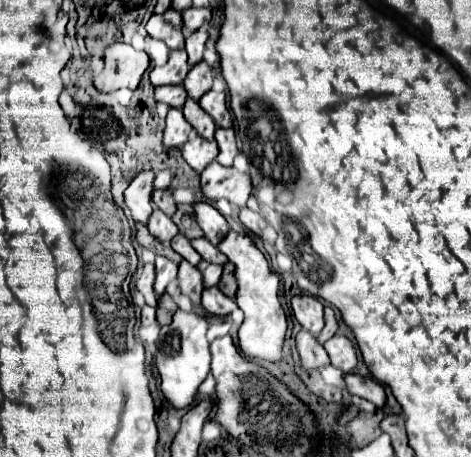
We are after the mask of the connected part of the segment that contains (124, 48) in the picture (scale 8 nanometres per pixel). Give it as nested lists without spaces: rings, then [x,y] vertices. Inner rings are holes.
[[[114,43],[104,53],[106,69],[104,69],[104,83],[98,89],[114,91],[120,87],[136,89],[144,71],[148,69],[148,55],[144,51],[136,51],[132,45]]]

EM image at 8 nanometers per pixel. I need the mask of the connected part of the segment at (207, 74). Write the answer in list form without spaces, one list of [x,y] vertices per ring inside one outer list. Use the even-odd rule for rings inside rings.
[[[200,61],[190,69],[188,77],[184,79],[184,89],[188,97],[192,97],[194,101],[200,101],[200,97],[208,93],[210,87],[212,87],[212,71],[206,61]]]

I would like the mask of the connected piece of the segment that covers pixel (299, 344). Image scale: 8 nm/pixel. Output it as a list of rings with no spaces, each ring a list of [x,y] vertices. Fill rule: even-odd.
[[[304,329],[296,335],[296,349],[298,349],[300,365],[302,365],[304,371],[330,365],[328,355],[324,353],[324,347],[316,341],[314,335],[310,335],[310,333],[304,331]]]

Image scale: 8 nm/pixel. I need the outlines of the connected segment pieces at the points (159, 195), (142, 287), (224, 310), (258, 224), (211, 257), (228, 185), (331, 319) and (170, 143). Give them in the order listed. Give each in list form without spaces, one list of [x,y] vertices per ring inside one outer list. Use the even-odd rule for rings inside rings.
[[[154,191],[154,193],[152,193],[152,201],[154,201],[154,205],[156,205],[160,211],[164,211],[168,217],[172,217],[172,215],[176,213],[176,203],[174,203],[174,199],[172,199],[172,195],[170,195],[168,191]]]
[[[150,263],[150,265],[144,265],[144,269],[142,269],[142,275],[138,277],[138,281],[136,281],[136,289],[144,295],[144,299],[146,299],[146,303],[150,305],[150,307],[156,307],[156,293],[154,293],[154,289],[152,289],[152,285],[154,285],[154,265]]]
[[[212,287],[212,289],[204,289],[202,307],[210,315],[228,315],[236,309],[236,303],[230,297],[226,297],[218,287]]]
[[[242,209],[242,211],[240,211],[240,221],[242,221],[252,233],[256,233],[256,235],[262,235],[262,229],[266,227],[264,217],[262,217],[260,213],[250,211],[250,209]]]
[[[204,237],[202,239],[196,239],[196,241],[192,241],[192,247],[202,255],[202,259],[204,261],[210,261],[210,263],[218,263],[218,265],[224,265],[228,259],[212,245],[212,243],[208,243]]]
[[[212,161],[200,175],[202,193],[206,199],[228,199],[232,205],[246,207],[246,201],[252,193],[252,183],[246,173],[236,171],[234,167],[224,167]]]
[[[324,307],[324,329],[322,329],[322,333],[320,333],[320,339],[318,339],[318,341],[322,343],[322,339],[332,337],[337,330],[338,322],[334,311],[332,311],[332,307]]]
[[[170,109],[166,117],[166,129],[164,129],[164,145],[166,147],[182,147],[188,141],[188,133],[192,127],[184,119],[180,109]]]

